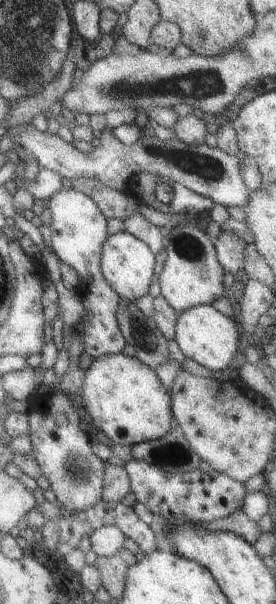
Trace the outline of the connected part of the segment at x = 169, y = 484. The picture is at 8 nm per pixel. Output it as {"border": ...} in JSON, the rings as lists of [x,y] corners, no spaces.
{"border":[[[131,460],[127,461],[122,469],[128,477],[130,492],[135,496],[135,500],[147,511],[159,515],[164,520],[177,519],[205,524],[233,513],[237,507],[242,507],[243,483],[233,481],[215,471],[203,473],[196,468],[185,473],[165,473],[143,461]]]}

